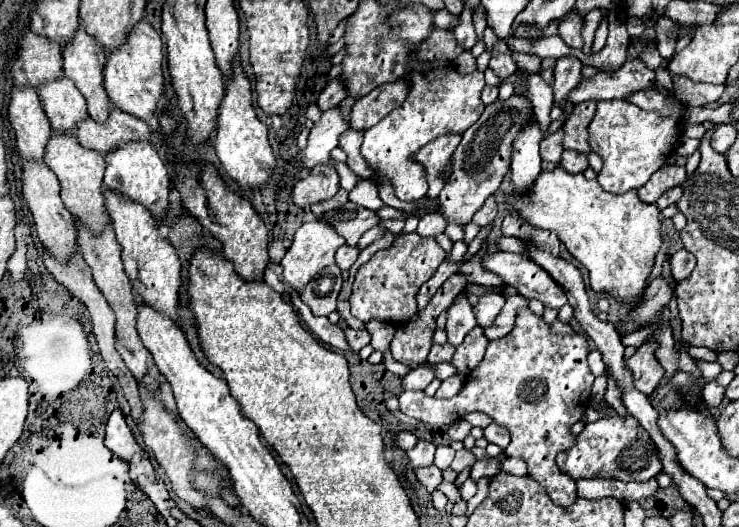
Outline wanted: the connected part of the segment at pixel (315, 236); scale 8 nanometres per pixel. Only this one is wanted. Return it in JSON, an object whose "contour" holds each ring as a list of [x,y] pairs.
{"contour":[[[312,220],[302,224],[292,240],[292,246],[286,250],[286,256],[280,260],[282,266],[282,282],[288,284],[290,288],[302,292],[304,286],[326,266],[334,264],[334,252],[338,246],[342,246],[344,240],[340,240],[340,236],[336,236],[336,232],[332,232],[332,228],[328,228],[328,224],[320,224],[320,220]]]}

